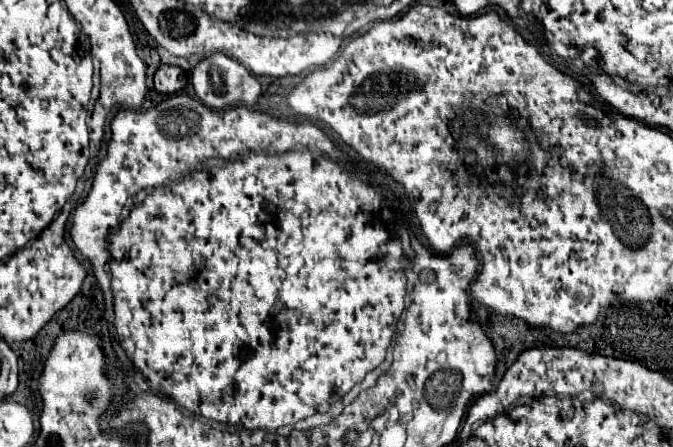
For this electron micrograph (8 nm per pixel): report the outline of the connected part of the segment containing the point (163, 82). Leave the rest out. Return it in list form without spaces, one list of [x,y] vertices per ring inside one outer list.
[[[161,65],[155,73],[155,89],[161,93],[175,93],[187,85],[187,73],[181,67]]]

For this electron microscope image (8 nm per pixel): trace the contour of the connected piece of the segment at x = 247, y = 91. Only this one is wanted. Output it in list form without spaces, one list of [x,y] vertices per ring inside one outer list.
[[[207,55],[205,59],[201,59],[191,69],[191,83],[195,87],[197,97],[211,109],[223,109],[223,107],[231,107],[237,103],[253,105],[261,93],[261,85],[257,77],[227,55]]]

